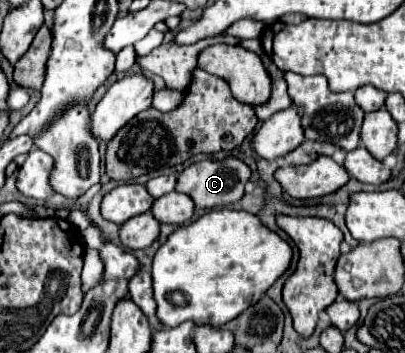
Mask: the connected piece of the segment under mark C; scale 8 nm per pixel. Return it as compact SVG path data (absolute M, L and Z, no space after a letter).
M226 157L222 161L198 161L190 167L186 167L176 183L176 191L186 193L192 197L192 201L196 203L196 207L204 207L204 209L212 209L212 207L224 207L230 203L236 203L242 195L244 195L244 185L250 179L250 169L246 163L242 163L236 157Z

